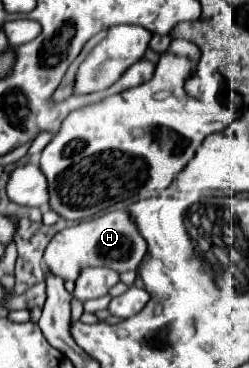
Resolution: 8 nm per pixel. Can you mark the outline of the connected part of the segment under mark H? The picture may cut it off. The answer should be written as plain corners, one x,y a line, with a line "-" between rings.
113,210
89,222
81,222
57,232
57,236
45,248
43,264
51,274
63,280
75,280
83,266
107,266
117,272
137,270
145,256
145,250
147,242
139,234
131,214
127,210

